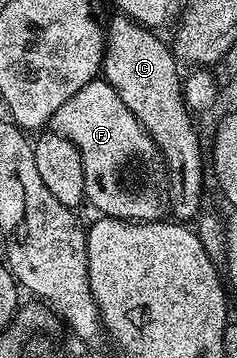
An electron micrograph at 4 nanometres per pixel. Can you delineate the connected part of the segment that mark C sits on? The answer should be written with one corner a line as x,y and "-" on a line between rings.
113,16
117,17
110,19
105,39
104,80
157,144
167,174
168,212
182,222
192,222
203,209
201,196
205,193
207,173
201,168
204,165
206,168
207,161
201,158
201,137
193,126
194,114
185,103
183,77
177,74
179,62
172,48
166,42
164,45
154,30
146,29
130,17

